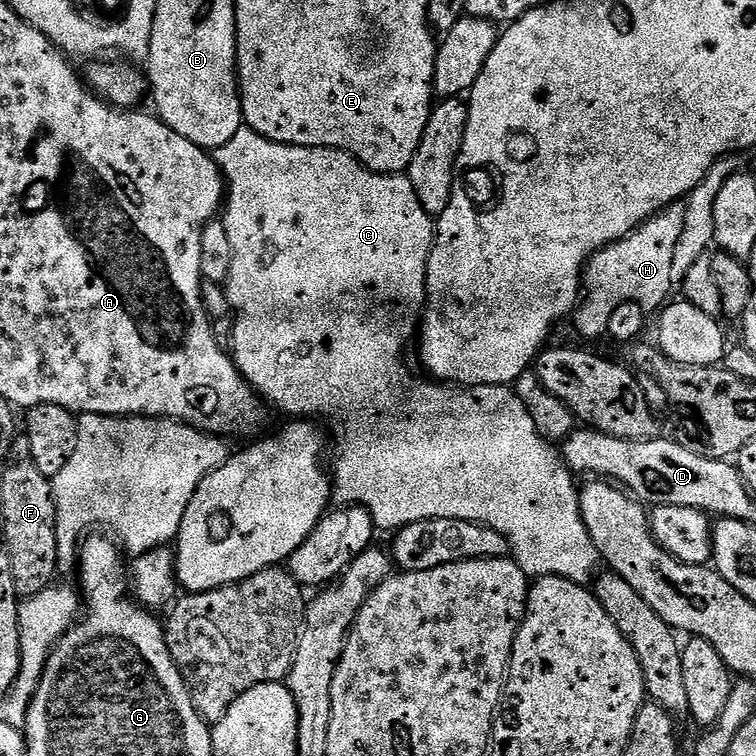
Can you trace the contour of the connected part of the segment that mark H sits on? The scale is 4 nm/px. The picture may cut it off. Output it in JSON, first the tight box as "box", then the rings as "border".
{"box":[574,204,685,340],"border":[[[671,204],[635,228],[626,238],[616,244],[609,244],[589,260],[583,296],[574,312],[576,328],[582,335],[592,340],[599,336],[607,337],[610,314],[614,314],[614,306],[622,302],[634,302],[648,314],[663,309],[669,299],[668,291],[674,288],[670,282],[670,274],[674,270],[674,249],[678,246],[685,222],[684,204]]]}

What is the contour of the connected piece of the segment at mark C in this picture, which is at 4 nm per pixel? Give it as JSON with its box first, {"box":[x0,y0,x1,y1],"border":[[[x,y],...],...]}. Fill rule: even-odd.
{"box":[214,126,598,585],"border":[[[241,126],[238,134],[234,134],[230,142],[226,142],[226,146],[215,149],[214,159],[226,181],[226,207],[223,209],[222,219],[226,234],[230,234],[230,247],[234,250],[234,266],[231,267],[226,285],[228,301],[232,304],[234,313],[230,337],[231,355],[237,368],[257,393],[268,402],[280,400],[280,408],[288,418],[325,416],[332,423],[332,432],[336,435],[335,503],[340,506],[367,508],[380,530],[399,530],[408,524],[430,518],[454,518],[482,524],[485,528],[498,530],[498,534],[508,539],[511,559],[515,560],[516,565],[529,578],[562,576],[575,584],[587,585],[597,571],[598,557],[594,542],[582,522],[578,484],[572,481],[573,473],[564,463],[557,445],[540,433],[515,390],[502,384],[478,386],[469,390],[463,386],[445,386],[440,382],[431,382],[432,384],[421,386],[420,400],[400,400],[397,404],[384,404],[384,392],[395,390],[396,379],[400,376],[400,359],[403,358],[408,343],[411,340],[413,343],[422,320],[428,286],[428,259],[432,253],[432,243],[436,241],[433,217],[428,215],[422,202],[418,202],[418,194],[407,175],[371,172],[349,152],[339,152],[337,148],[303,148],[293,144],[279,144],[247,126]]]}

